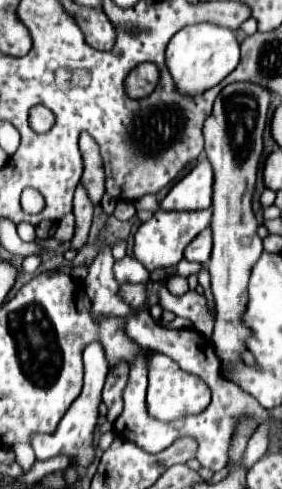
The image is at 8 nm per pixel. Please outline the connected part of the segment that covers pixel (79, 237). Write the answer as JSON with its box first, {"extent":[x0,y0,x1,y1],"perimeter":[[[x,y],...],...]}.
{"extent":[72,183,92,251],"perimeter":[[[78,183],[74,191],[74,211],[72,213],[76,217],[76,235],[72,239],[72,249],[78,251],[86,243],[90,223],[92,223],[92,201],[88,199],[88,193],[82,187],[82,183]]]}

